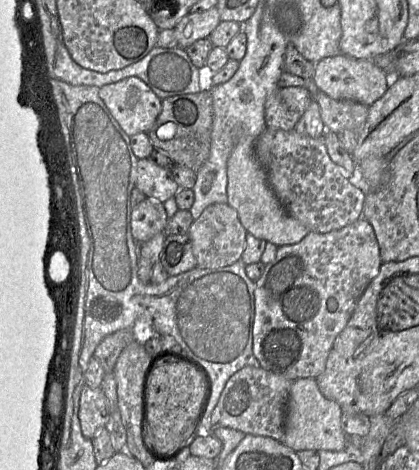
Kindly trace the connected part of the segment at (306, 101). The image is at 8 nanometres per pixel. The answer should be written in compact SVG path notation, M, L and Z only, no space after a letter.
M279 87L265 104L267 127L294 130L311 101L312 96L305 87Z

